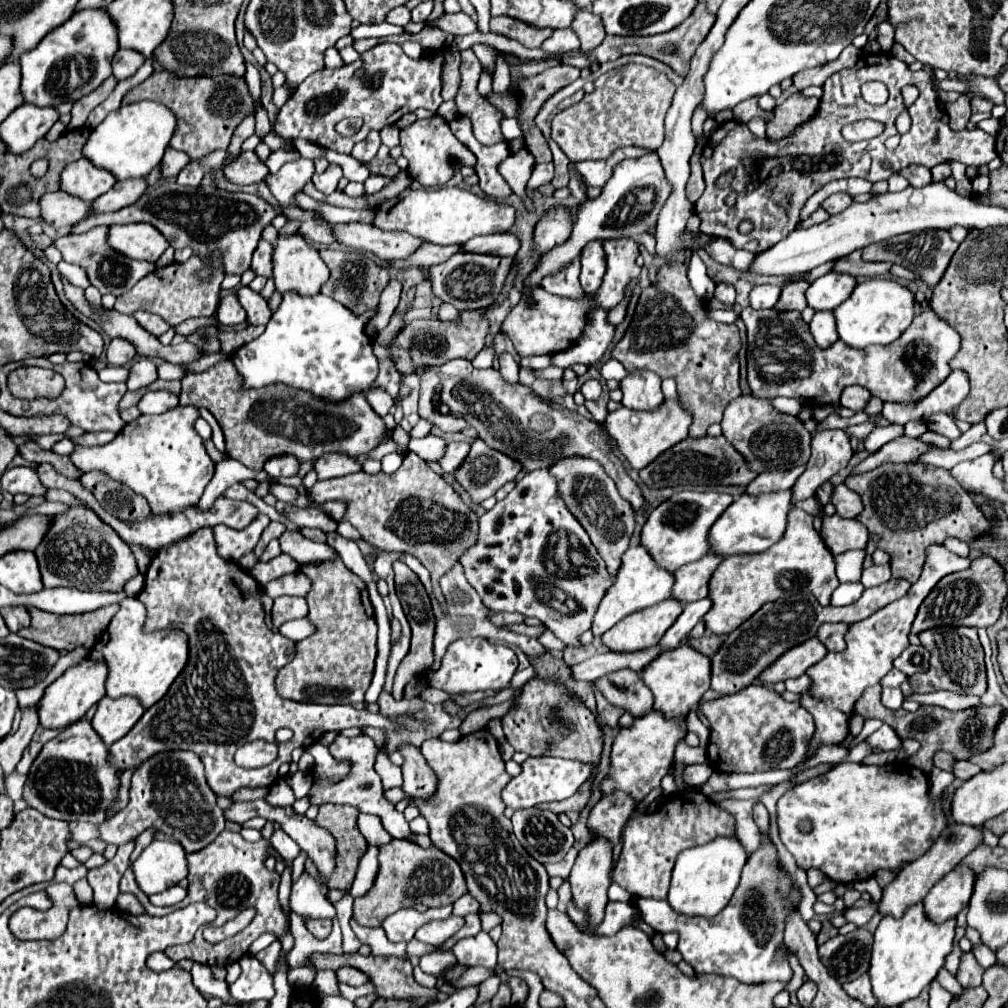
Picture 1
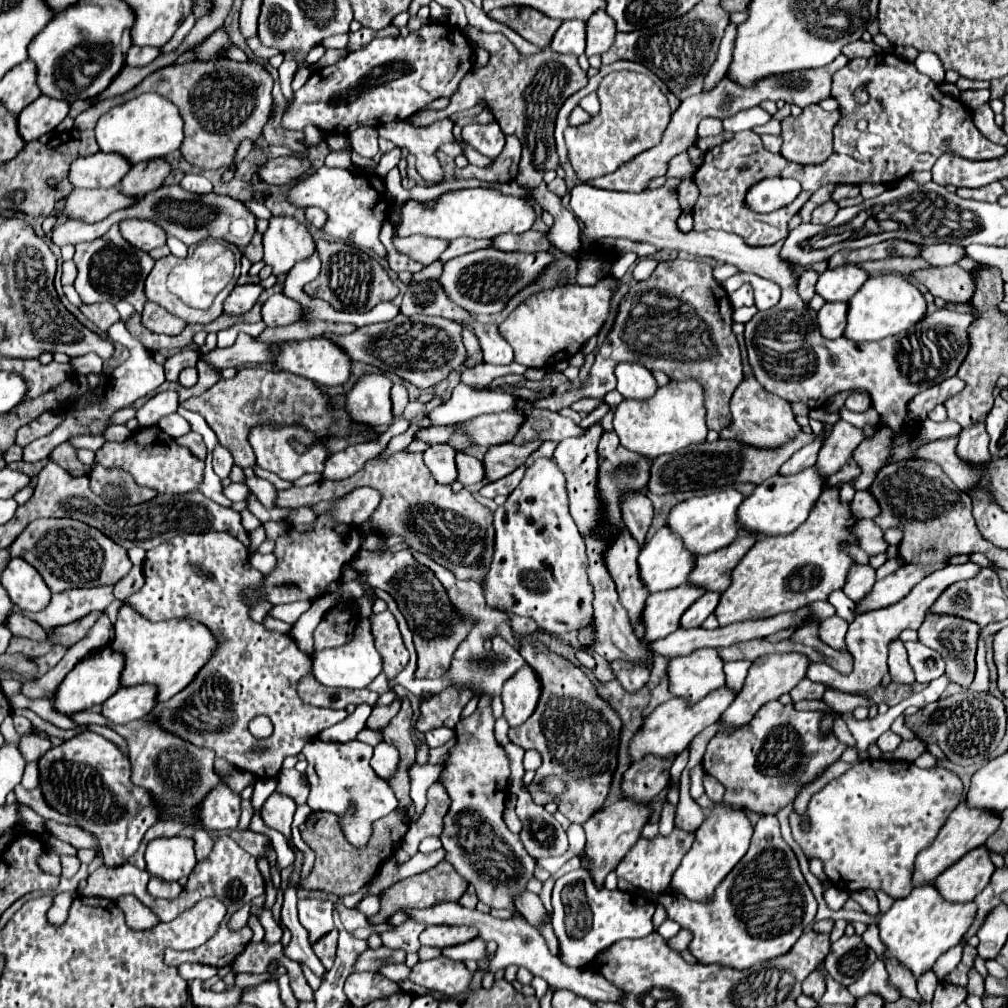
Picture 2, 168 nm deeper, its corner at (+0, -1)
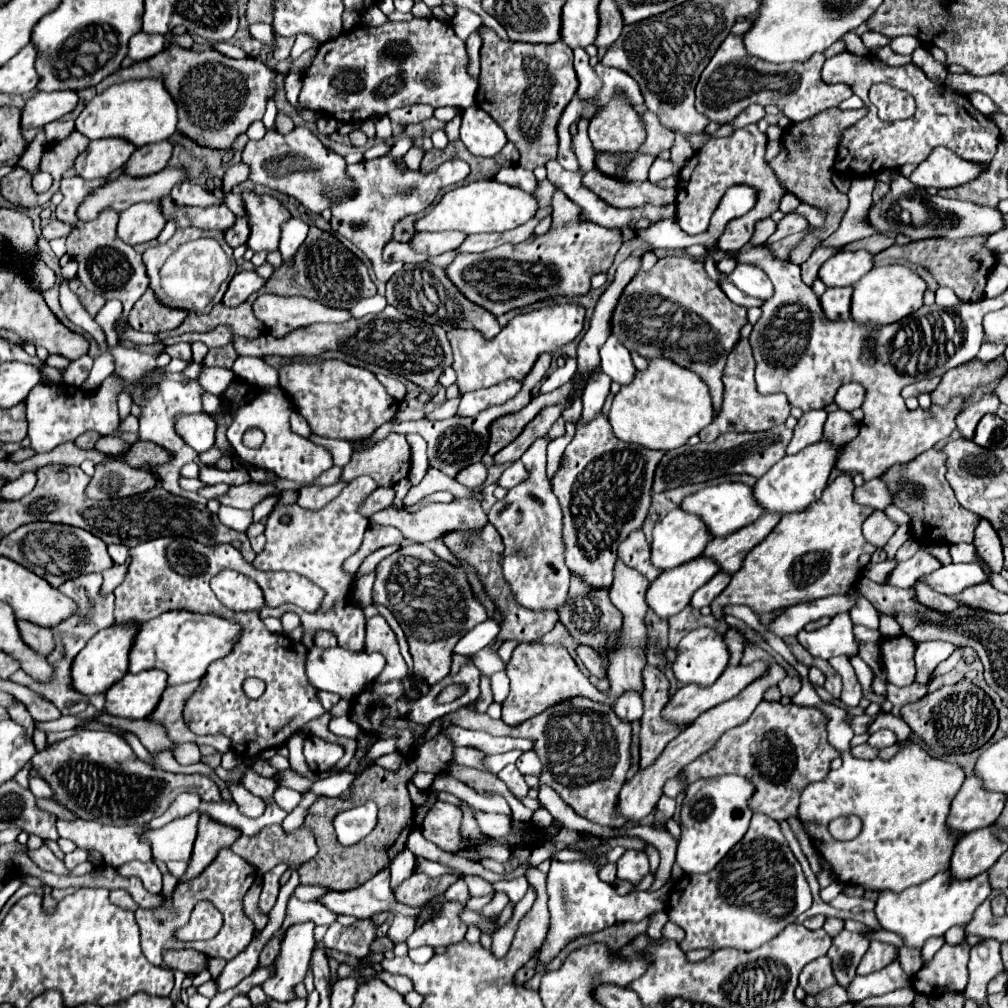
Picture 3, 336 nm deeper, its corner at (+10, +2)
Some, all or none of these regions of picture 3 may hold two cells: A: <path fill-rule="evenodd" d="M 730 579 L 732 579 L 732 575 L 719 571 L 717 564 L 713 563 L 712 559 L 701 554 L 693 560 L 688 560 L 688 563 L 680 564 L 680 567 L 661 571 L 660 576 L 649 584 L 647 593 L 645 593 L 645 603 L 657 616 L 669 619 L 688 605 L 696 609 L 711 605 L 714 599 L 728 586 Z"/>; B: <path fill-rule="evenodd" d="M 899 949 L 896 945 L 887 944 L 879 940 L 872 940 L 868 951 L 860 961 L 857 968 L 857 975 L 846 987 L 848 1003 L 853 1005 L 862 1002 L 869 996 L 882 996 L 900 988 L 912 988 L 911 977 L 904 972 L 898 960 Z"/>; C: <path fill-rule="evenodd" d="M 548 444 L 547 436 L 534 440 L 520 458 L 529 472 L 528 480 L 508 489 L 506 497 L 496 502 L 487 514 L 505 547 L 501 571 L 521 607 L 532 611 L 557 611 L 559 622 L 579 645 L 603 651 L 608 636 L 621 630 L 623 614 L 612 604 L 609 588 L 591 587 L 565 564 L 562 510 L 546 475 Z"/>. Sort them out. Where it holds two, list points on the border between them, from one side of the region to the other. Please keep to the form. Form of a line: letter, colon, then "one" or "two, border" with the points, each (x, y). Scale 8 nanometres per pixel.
A: two, border (718, 570), (691, 596), (690, 604)
B: two, border (897, 959), (879, 970), (857, 975)
C: two, border (571, 572), (566, 598), (557, 610)

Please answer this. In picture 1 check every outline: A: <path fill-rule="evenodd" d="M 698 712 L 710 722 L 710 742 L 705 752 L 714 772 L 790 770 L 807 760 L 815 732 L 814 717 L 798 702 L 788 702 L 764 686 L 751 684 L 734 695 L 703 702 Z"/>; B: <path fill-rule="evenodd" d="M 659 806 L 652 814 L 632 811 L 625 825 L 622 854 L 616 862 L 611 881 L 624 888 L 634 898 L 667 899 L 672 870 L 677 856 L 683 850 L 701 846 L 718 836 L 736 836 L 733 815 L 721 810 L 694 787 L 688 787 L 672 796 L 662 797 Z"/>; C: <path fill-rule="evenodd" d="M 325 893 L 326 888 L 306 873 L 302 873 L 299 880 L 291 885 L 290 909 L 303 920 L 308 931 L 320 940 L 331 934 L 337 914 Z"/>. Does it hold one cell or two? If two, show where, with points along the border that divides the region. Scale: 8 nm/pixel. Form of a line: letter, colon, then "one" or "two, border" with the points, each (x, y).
A: one
B: one
C: two, border (333, 920), (319, 918), (308, 920), (305, 923)

